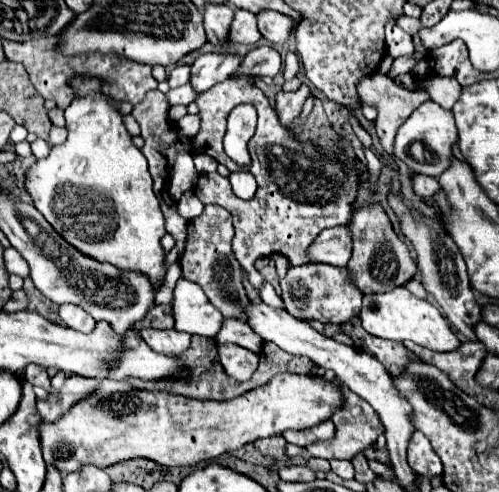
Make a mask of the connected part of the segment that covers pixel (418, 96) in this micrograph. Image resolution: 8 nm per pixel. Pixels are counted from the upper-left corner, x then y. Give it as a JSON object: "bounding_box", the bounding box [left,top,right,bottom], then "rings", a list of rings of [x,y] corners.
{"bounding_box":[357,73,429,155],"rings":[[[371,73],[369,77],[363,77],[357,83],[357,95],[361,105],[373,105],[377,109],[377,119],[375,119],[375,127],[377,127],[377,135],[381,139],[383,149],[393,155],[393,139],[397,129],[401,127],[401,123],[423,103],[429,99],[429,95],[425,91],[407,91],[399,85],[395,85],[387,75],[381,73]]]}

